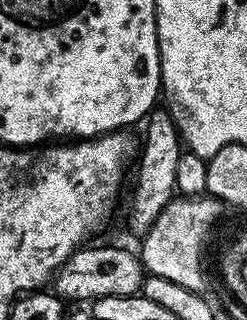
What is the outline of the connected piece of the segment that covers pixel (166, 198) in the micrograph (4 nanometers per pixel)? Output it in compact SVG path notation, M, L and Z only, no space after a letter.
M157 106L153 108L146 117L147 124L148 129L144 132L144 149L140 152L140 169L136 172L136 185L132 188L132 209L128 212L128 228L137 234L148 232L150 226L154 226L158 214L162 214L162 210L166 210L168 203L177 195L174 170L178 170L178 158L182 151L182 141L176 122L168 113L167 107Z

